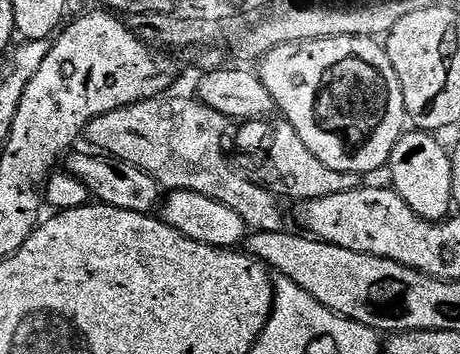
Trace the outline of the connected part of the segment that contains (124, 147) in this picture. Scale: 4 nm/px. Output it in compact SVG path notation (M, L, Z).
M173 95L152 96L150 100L140 100L96 116L86 126L84 139L89 139L98 153L139 166L139 170L151 174L162 189L203 194L215 202L223 202L223 206L231 206L231 210L243 218L246 229L282 231L278 197L246 178L234 165L234 169L229 165L221 149L221 136L217 133L217 112L203 106L203 102L192 95Z

